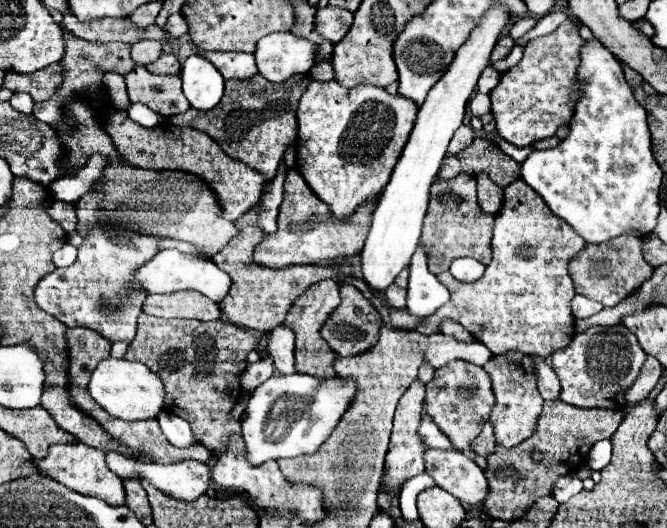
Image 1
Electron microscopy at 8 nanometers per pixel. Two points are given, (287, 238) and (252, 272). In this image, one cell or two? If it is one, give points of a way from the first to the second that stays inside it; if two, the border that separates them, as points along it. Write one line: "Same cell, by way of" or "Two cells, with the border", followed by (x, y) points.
Two cells, with the border (266, 234), (265, 240), (255, 249), (254, 260), (257, 263), (273, 269), (289, 267), (289, 265), (322, 265)

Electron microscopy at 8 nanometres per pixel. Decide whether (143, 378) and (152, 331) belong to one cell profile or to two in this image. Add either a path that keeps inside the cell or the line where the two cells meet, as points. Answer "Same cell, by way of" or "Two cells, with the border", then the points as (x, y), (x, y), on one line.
Two cells, with the border (124, 358), (127, 361), (144, 363), (151, 371), (154, 371), (161, 377), (166, 391), (164, 410)

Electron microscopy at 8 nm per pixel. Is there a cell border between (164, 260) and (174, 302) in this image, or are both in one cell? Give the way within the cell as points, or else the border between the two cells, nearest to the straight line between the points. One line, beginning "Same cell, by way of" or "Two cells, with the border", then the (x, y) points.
Two cells, with the border (148, 295), (173, 293)

